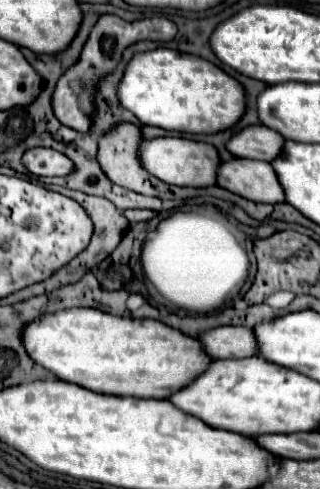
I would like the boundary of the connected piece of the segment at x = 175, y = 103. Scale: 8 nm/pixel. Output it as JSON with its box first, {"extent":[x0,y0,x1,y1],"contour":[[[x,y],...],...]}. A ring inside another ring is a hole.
{"extent":[117,47,245,133],"contour":[[[165,47],[133,55],[117,85],[117,97],[143,125],[179,133],[223,131],[237,123],[245,109],[245,91],[233,77],[201,57]]]}

